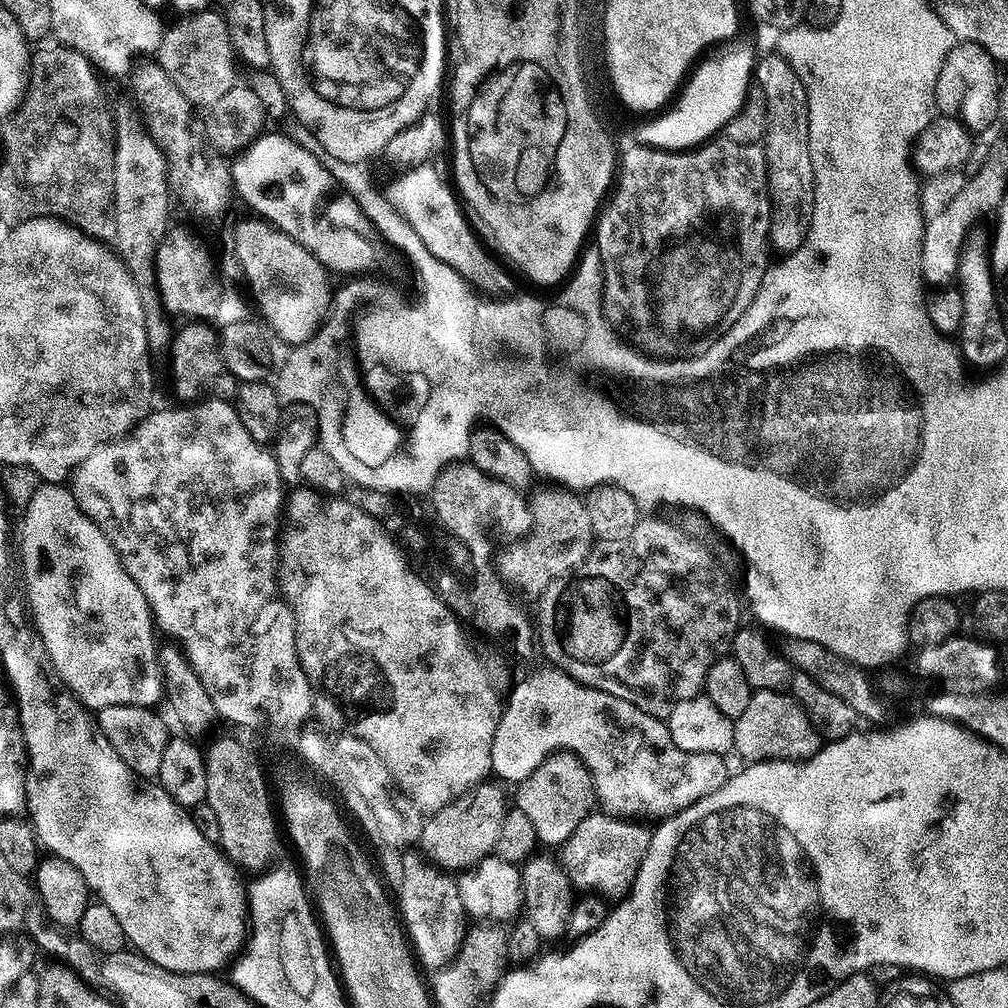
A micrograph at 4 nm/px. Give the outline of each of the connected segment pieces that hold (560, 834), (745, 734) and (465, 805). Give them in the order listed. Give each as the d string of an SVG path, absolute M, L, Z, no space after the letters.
M558 751L547 756L525 780L515 785L514 807L522 810L534 825L534 834L541 845L563 846L578 830L578 822L597 807L596 787L590 770L572 752Z
M753 691L746 711L734 721L734 752L744 762L761 764L764 760L809 760L818 754L822 738L802 710L802 706L787 691Z
M492 783L477 784L471 792L467 792L465 796L460 796L454 802L450 802L450 806L431 813L425 819L418 848L435 867L441 870L453 870L452 868L467 870L476 867L484 857L493 855L498 833L502 830L502 818L509 812L510 808L509 805L504 805L504 792L499 788L501 785Z

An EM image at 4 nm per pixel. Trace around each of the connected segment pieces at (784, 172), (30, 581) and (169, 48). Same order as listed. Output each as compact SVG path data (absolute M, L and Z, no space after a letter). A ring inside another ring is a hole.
M771 54L772 56L761 55L755 63L754 80L755 83L766 94L766 134L762 141L764 157L768 160L768 193L772 199L772 221L770 222L770 234L768 239L771 247L780 251L780 254L787 254L798 250L798 246L802 246L802 242L806 242L806 234L810 230L810 222L814 214L814 166L810 162L810 122L808 121L808 95L802 86L802 78L798 78L798 74L794 74L794 70L790 66L790 62L786 62L779 54Z
M40 482L27 497L22 512L24 512L24 517L20 520L20 568L24 571L22 592L26 597L26 608L30 613L31 627L35 628L36 635L40 637L47 663L50 665L54 676L54 671L56 671L57 677L55 676L55 679L89 710L99 710L106 706L122 706L123 704L155 709L156 703L161 703L164 694L164 681L158 659L158 643L156 644L158 632L154 627L152 612L148 609L148 603L142 594L142 590L138 590L134 578L130 578L130 574L126 574L126 566L122 566L120 555L116 553L114 546L108 541L108 536L80 509L72 496L71 487L64 484Z
M216 10L194 12L180 19L173 28L163 29L161 44L154 53L155 63L166 70L170 82L186 94L186 98L194 106L211 106L226 94L235 83L234 80L234 53L230 34L226 30L223 15Z

